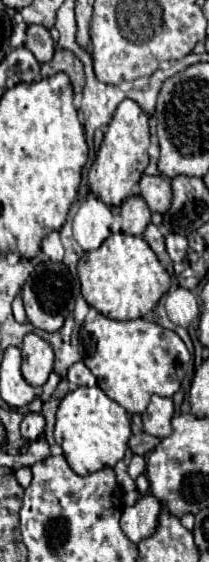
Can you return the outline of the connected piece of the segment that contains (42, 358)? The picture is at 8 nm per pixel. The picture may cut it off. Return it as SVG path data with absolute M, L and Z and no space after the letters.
M27 334L23 338L23 378L33 388L41 388L53 370L53 348L37 334Z

